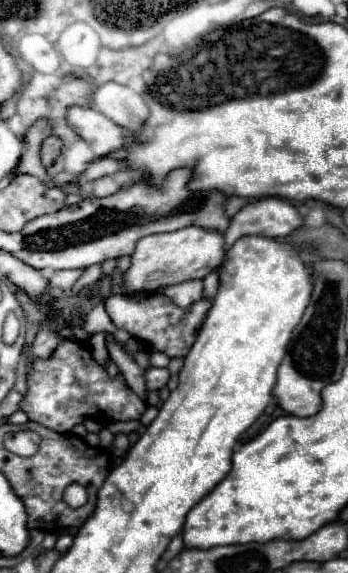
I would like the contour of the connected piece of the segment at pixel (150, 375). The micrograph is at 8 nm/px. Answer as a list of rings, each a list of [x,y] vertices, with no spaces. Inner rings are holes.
[[[148,368],[148,370],[146,370],[148,390],[160,390],[160,388],[166,386],[168,380],[170,380],[168,368]]]

